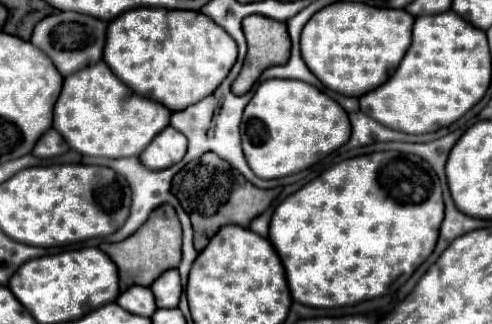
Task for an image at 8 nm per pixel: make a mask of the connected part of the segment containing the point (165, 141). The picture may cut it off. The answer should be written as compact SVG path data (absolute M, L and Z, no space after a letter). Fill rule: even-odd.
M167 126L161 134L157 134L151 140L151 144L143 150L139 158L149 170L163 170L181 162L185 152L187 152L187 138L173 126Z

